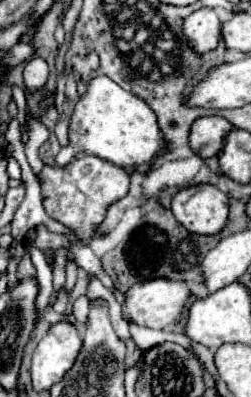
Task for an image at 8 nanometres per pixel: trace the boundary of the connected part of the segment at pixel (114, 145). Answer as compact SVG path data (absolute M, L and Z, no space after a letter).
M95 76L89 84L87 94L77 102L71 116L69 140L71 144L67 148L61 148L61 152L55 156L55 162L61 168L71 164L79 154L95 154L117 166L137 170L147 168L149 172L151 162L157 156L169 152L169 142L165 140L157 116L147 106L147 102L137 98L135 94L129 94L107 76Z

